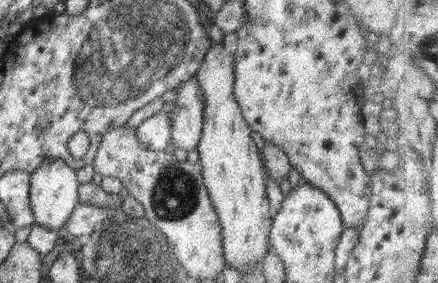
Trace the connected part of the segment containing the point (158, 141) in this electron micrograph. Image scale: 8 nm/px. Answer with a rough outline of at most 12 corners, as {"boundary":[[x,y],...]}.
{"boundary":[[169,107],[137,127],[141,144],[170,150]]}

